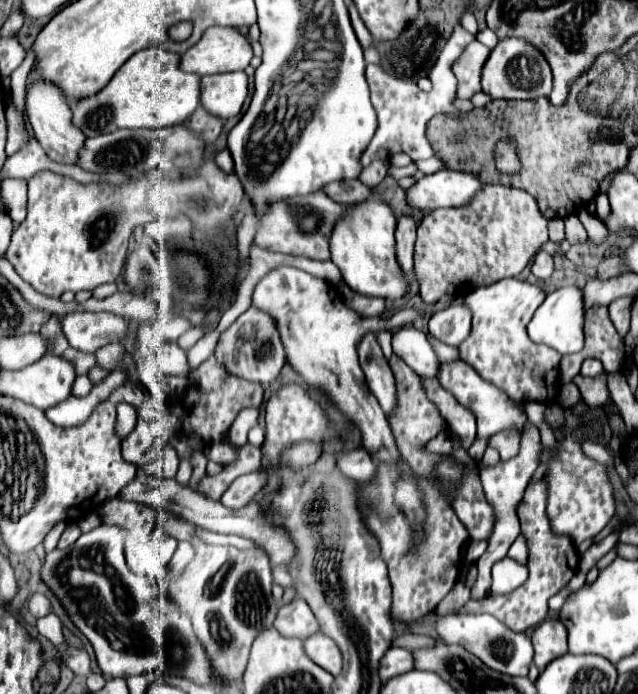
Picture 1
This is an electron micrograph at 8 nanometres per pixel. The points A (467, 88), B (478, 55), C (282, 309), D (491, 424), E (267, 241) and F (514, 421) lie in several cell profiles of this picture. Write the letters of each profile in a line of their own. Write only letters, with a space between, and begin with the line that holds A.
A B
C
D F
E

